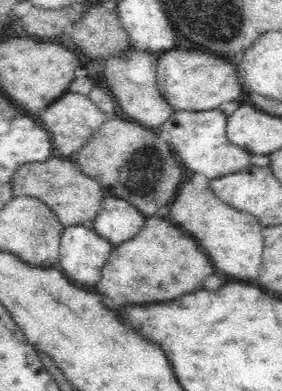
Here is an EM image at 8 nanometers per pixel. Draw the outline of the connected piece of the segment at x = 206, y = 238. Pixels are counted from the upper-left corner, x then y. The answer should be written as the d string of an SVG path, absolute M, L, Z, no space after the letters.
M190 180L179 185L169 208L169 219L198 242L200 248L209 254L216 270L235 276L237 280L255 280L259 276L264 247L263 226L252 214L225 204L210 187L196 192Z

